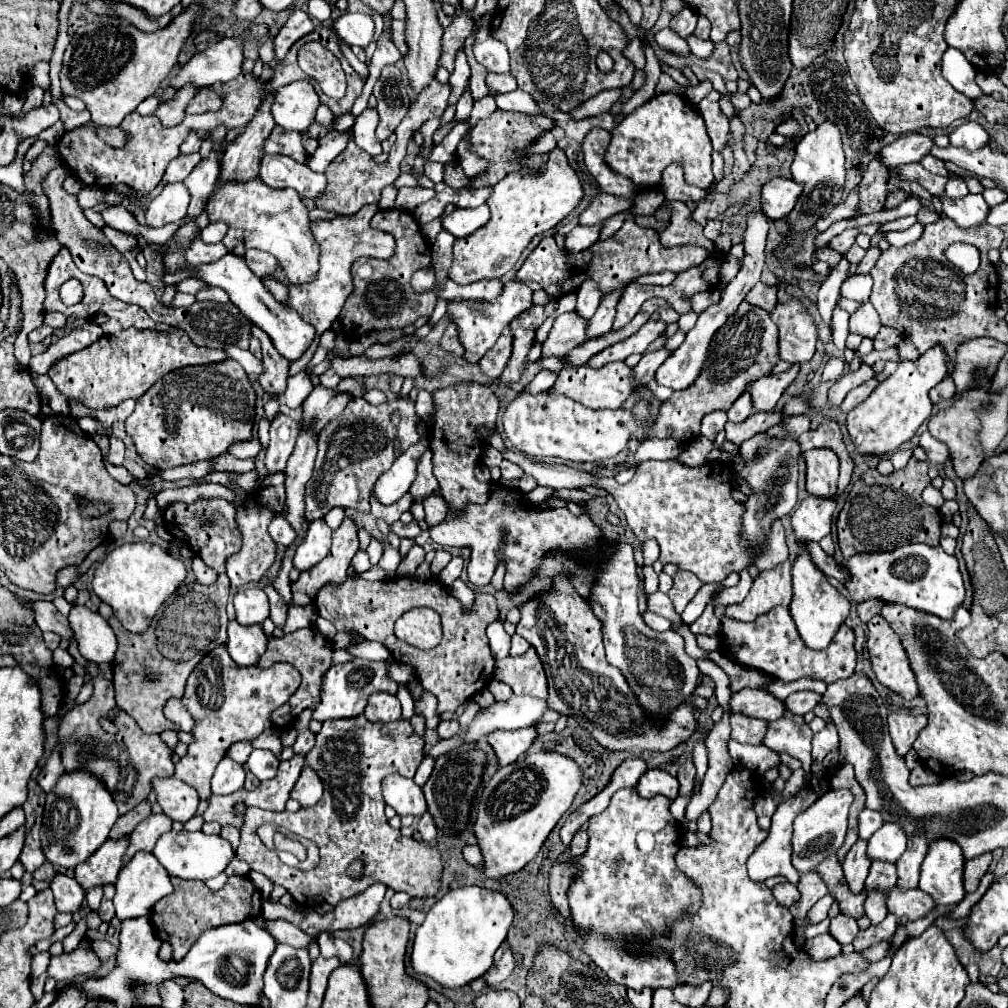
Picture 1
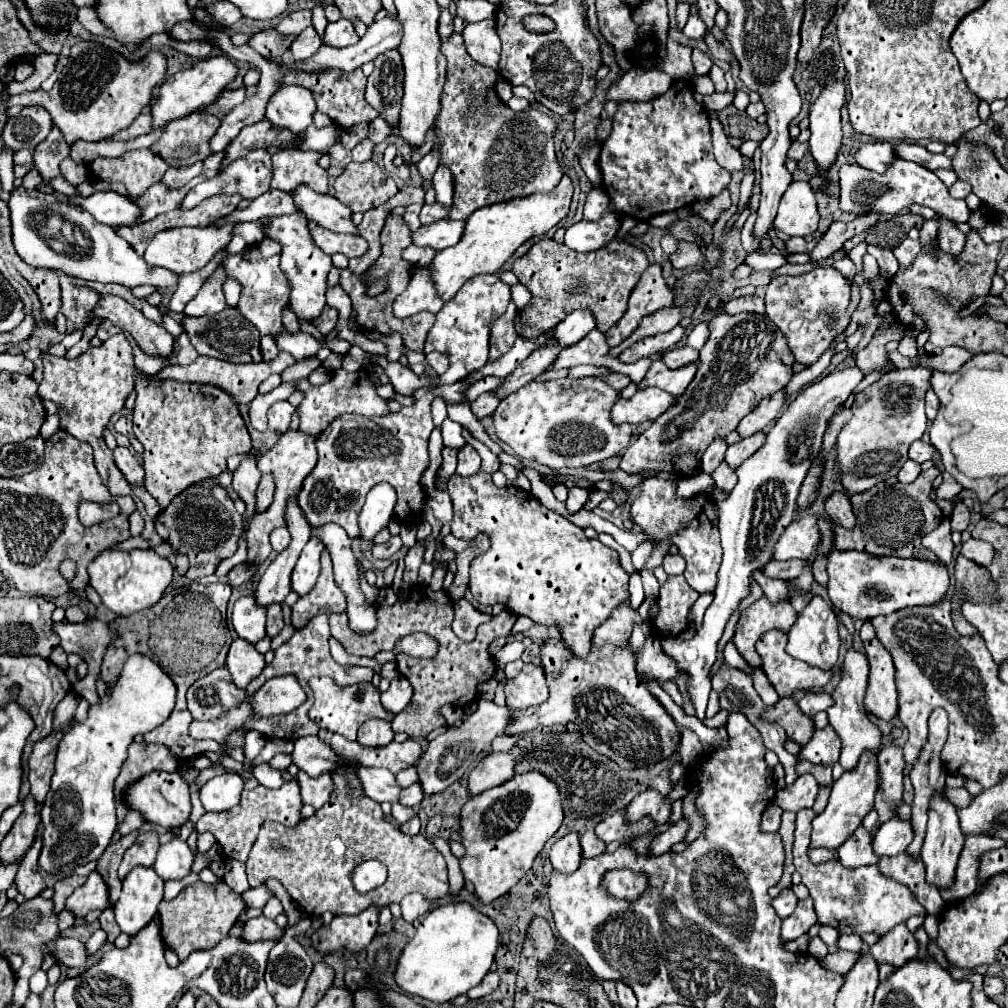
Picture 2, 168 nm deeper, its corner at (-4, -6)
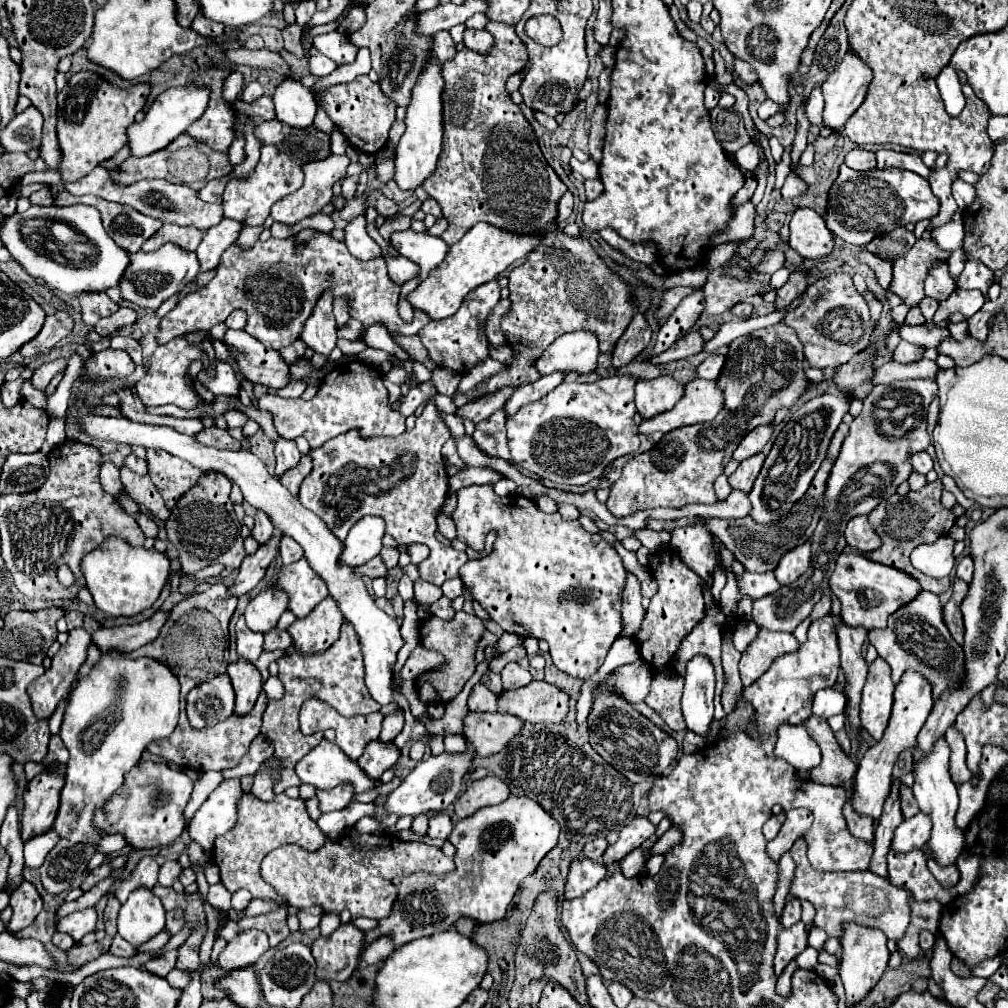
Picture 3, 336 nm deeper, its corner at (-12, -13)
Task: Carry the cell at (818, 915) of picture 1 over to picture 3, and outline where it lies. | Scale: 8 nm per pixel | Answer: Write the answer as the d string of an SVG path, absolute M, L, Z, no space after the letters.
M792 960L792 962L784 968L782 976L780 976L780 978L778 978L778 982L776 982L778 994L780 994L780 996L784 996L784 998L788 998L788 996L790 996L790 976L792 976L792 972L794 972L796 968L798 968L798 966L796 966L796 962Z

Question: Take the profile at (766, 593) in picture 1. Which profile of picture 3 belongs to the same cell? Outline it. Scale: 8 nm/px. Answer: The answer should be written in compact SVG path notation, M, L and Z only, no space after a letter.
M764 628L758 630L758 638L748 646L748 650L740 658L740 678L744 686L756 682L770 664L790 652L798 650L798 640L788 632L768 632Z

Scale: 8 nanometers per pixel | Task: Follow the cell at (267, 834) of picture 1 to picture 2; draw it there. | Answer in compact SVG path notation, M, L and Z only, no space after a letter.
M296 779L286 781L280 789L268 789L258 785L252 791L242 791L242 799L236 807L232 807L230 811L220 811L220 813L204 813L202 819L196 823L198 833L210 831L214 833L216 841L224 847L224 853L230 859L238 859L238 861L246 861L250 847L254 845L256 837L258 837L258 829L264 821L280 821L286 827L296 825L302 817L300 817L300 807L302 807L302 799L300 799L300 787Z

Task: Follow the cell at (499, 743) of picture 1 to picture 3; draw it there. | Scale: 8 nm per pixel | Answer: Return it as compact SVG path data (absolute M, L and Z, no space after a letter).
M486 776L468 784L468 788L454 802L454 814L458 818L472 816L476 810L486 806L496 806L508 798L508 784L496 776Z

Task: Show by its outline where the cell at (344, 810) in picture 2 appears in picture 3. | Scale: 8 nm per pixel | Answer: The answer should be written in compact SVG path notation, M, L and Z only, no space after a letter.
M350 830L350 834L344 836L342 840L328 840L322 846L322 850L318 850L318 852L308 852L294 844L280 846L280 848L272 850L262 862L262 878L266 882L270 882L276 888L276 892L288 900L290 906L310 908L310 906L318 904L324 908L324 912L350 910L352 918L364 916L364 918L374 918L374 920L386 918L390 914L392 902L396 898L396 888L394 888L394 884L390 884L392 878L414 874L420 870L432 872L432 874L446 874L446 872L454 870L454 862L452 862L452 858L444 856L442 850L436 846L426 846L426 844L418 844L418 842L400 842L394 836L356 834L354 830Z

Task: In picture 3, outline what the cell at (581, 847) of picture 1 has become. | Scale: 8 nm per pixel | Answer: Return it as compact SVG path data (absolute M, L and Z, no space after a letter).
M596 838L596 840L590 840L590 842L584 844L582 854L584 854L586 858L594 860L594 862L600 862L600 860L602 860L602 854L604 854L606 848L608 848L606 840L604 840L604 838Z

